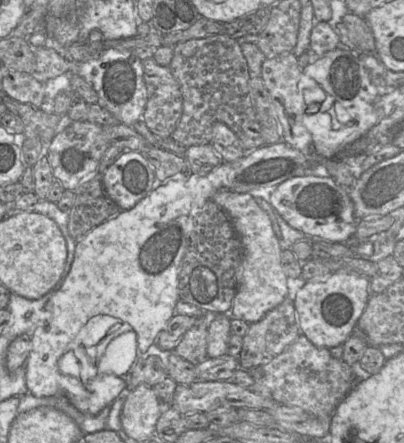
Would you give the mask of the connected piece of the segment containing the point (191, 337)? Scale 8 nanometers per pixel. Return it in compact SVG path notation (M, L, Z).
M206 314L198 318L197 322L185 332L174 350L178 356L194 366L207 358L207 335L211 315L219 314Z

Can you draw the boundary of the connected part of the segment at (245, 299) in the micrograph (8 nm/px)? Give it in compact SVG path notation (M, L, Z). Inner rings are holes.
M220 190L214 194L212 199L227 213L242 244L242 259L236 271L236 294L229 315L231 318L243 320L248 324L258 322L268 311L288 297L288 277L284 273L281 263L281 242L274 233L270 217L250 193Z

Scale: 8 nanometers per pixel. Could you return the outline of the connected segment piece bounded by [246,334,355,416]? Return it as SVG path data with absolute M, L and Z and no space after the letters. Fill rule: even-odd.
M299 334L299 336L289 346L287 346L282 353L277 355L269 363L262 366L262 377L259 380L256 380L254 385L251 388L246 388L246 389L250 389L263 397L272 399L279 405L299 407L303 410L306 410L306 411L316 415L316 416L332 416L336 406L347 395L347 393L353 387L354 383L355 383L355 376L354 376L352 366L345 363L342 359L334 358L331 355L329 348L317 347L310 340L308 340L308 338L305 337L303 334Z

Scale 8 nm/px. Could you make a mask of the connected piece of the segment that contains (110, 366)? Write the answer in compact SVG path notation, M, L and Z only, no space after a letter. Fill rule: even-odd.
M133 330L115 337L97 362L98 374L125 376L135 360L136 350L137 335Z

